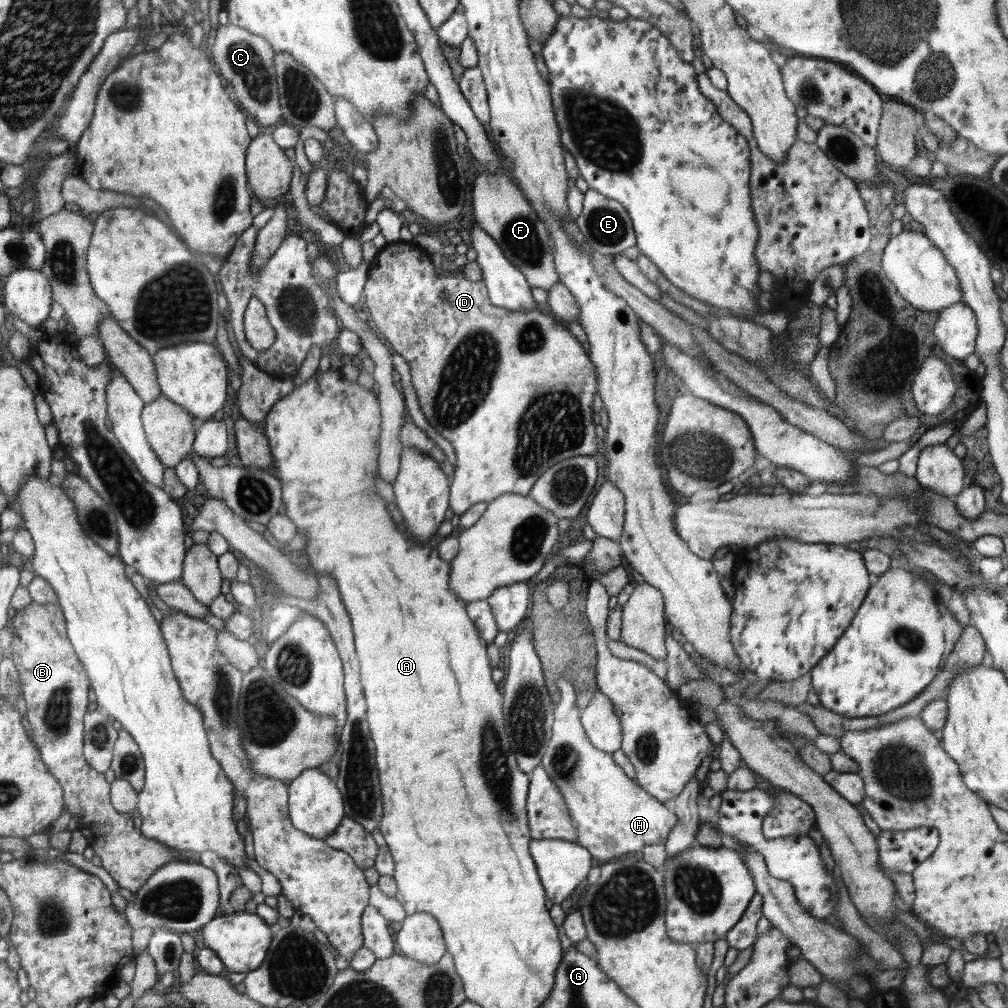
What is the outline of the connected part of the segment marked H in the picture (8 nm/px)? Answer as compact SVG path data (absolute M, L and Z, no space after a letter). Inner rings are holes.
M560 678L556 684L560 690L561 699L554 709L551 737L541 764L550 780L554 780L554 785L570 810L573 826L577 829L577 843L590 851L593 858L603 863L617 859L628 852L639 855L644 846L665 844L672 828L677 824L676 813L645 792L635 780L626 776L623 769L614 763L613 754L598 750L590 742L580 720L582 714L577 706L574 686L564 678Z

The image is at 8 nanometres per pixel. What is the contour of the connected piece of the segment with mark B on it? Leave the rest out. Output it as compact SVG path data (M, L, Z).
M32 602L21 609L16 609L16 614L13 618L10 619L9 623L10 629L13 631L13 634L16 636L17 643L12 645L12 650L8 652L11 655L11 659L15 664L20 676L20 680L22 682L22 692L24 695L24 700L26 701L27 706L27 717L30 722L30 726L32 726L32 740L34 740L34 744L36 748L38 748L42 763L45 765L45 768L56 778L56 781L61 785L63 791L63 800L65 808L68 809L68 812L71 814L71 818L76 818L76 822L78 822L78 827L87 839L88 847L92 847L95 855L102 860L102 867L104 867L109 873L110 876L119 884L120 887L126 888L126 890L130 890L130 892L136 892L146 881L160 868L164 866L164 864L168 864L168 862L180 862L182 860L182 855L180 851L174 850L174 847L167 847L166 844L159 842L158 840L151 840L146 836L143 836L140 828L135 828L133 823L133 818L135 814L122 814L117 812L111 804L111 799L109 798L110 787L111 784L106 782L105 775L97 772L96 769L91 768L86 762L86 759L83 755L83 744L84 744L84 715L88 710L88 694L91 689L89 678L84 670L82 662L77 657L76 651L68 639L67 628L66 628L66 619L63 615L63 610L58 604L40 604L36 602Z

